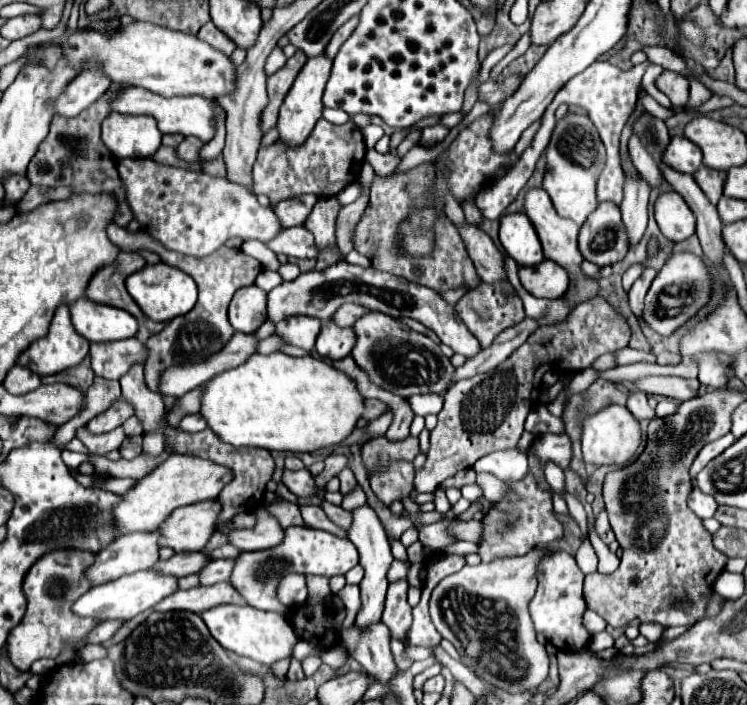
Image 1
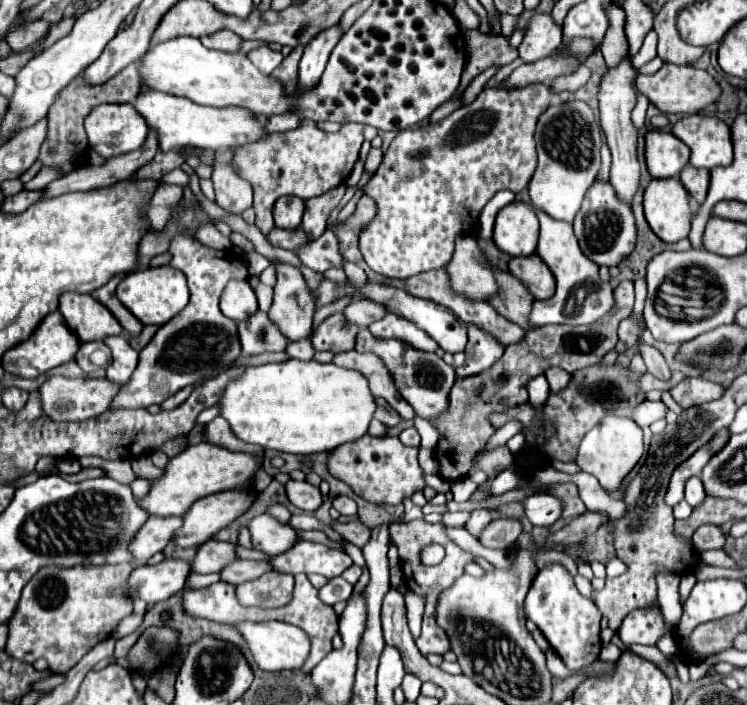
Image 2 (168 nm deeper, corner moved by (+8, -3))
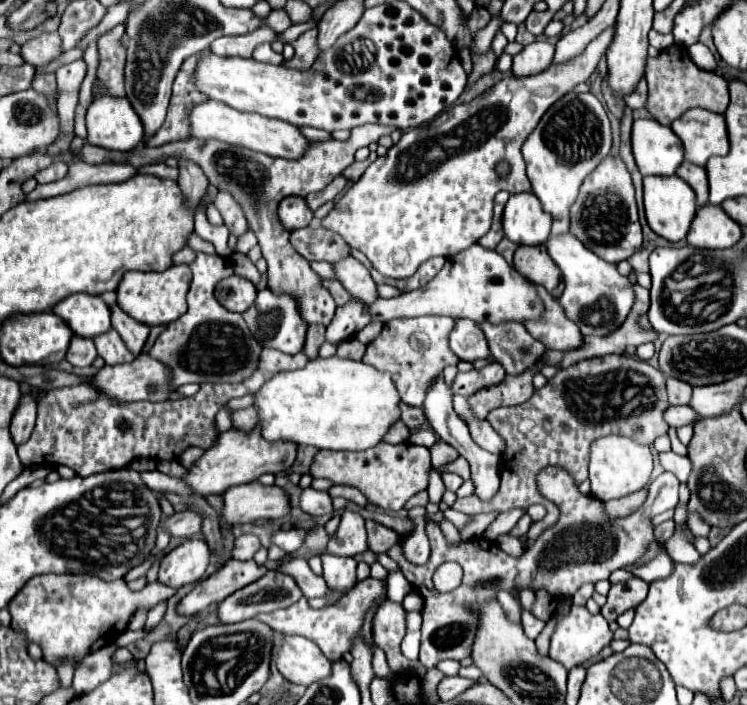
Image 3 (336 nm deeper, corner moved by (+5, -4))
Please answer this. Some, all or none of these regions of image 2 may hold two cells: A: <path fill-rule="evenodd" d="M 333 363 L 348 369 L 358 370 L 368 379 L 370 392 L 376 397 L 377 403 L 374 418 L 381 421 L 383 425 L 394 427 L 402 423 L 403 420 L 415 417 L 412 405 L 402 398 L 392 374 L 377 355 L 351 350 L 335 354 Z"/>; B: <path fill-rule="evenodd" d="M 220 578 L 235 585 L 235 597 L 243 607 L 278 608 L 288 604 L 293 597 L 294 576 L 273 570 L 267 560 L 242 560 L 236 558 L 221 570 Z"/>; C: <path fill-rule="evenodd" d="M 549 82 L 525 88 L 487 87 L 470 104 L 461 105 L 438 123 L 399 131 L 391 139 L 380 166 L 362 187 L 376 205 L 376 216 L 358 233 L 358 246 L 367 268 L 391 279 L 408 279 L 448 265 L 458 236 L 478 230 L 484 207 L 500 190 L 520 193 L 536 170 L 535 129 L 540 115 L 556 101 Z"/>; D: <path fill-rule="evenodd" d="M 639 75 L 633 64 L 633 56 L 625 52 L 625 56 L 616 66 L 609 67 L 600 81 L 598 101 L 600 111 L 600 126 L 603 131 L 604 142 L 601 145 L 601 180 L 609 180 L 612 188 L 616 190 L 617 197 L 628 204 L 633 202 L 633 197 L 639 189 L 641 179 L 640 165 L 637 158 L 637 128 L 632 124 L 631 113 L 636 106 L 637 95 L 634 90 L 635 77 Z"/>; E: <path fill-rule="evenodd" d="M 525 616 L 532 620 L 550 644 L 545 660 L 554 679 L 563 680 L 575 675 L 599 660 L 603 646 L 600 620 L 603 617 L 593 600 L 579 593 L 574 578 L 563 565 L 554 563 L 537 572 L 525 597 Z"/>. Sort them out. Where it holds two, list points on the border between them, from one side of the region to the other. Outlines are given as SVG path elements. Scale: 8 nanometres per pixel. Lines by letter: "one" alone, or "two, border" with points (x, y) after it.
A: two, border (376, 397), (382, 397), (403, 419)
B: two, border (273, 570), (261, 574), (252, 580), (246, 580), (235, 585)
C: one
D: two, border (604, 140), (610, 152), (609, 179)
E: two, border (550, 648), (568, 668), (575, 672)

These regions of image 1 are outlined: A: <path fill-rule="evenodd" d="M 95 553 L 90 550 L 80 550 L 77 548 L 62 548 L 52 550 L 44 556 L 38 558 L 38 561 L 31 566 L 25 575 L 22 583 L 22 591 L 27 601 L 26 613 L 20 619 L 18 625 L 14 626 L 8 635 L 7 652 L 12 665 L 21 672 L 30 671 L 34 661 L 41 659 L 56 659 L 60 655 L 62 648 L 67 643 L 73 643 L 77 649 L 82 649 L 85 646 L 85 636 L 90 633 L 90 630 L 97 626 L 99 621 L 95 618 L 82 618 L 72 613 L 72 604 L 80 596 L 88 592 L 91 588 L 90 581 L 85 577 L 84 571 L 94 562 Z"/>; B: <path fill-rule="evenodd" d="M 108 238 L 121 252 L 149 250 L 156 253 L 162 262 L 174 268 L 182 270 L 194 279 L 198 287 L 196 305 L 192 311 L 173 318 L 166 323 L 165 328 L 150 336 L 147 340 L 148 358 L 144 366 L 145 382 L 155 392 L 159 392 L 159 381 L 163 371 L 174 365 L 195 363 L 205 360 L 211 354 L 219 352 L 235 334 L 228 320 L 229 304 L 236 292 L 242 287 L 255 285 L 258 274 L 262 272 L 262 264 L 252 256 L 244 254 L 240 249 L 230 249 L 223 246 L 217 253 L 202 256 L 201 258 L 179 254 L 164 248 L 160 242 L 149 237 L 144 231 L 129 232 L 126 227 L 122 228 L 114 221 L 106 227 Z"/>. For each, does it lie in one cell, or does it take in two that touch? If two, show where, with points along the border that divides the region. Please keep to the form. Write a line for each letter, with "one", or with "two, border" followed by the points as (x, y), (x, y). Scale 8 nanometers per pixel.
A: one
B: one

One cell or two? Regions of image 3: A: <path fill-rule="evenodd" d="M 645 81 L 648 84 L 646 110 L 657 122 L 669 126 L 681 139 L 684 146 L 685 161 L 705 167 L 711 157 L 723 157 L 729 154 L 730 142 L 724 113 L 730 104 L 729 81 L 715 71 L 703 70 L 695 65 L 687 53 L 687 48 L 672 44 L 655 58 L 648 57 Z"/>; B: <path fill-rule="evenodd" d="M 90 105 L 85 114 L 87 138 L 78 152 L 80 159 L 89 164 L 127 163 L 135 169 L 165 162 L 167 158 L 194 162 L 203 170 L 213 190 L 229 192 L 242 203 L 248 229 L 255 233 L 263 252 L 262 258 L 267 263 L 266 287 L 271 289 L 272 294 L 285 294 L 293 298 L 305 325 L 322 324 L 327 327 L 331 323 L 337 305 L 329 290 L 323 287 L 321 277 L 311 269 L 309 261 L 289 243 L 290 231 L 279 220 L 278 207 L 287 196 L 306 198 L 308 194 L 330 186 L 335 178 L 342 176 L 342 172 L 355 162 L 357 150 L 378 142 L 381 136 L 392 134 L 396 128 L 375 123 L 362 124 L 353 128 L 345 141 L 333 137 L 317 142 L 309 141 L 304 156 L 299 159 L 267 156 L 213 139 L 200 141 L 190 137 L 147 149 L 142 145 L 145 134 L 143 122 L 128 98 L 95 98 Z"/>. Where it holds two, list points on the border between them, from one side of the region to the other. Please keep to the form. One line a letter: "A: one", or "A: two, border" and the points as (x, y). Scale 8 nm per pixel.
A: two, border (723, 114), (700, 107), (692, 107), (670, 126)
B: two, border (85, 142), (120, 151), (128, 151), (142, 145)

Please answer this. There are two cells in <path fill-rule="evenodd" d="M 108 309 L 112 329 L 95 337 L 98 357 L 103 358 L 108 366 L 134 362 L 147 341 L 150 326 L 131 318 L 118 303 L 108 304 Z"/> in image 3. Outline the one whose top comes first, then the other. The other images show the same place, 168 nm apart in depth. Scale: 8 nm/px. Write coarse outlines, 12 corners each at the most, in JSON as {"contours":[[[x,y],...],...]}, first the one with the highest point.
{"contours":[[[118,303],[108,304],[111,327],[127,348],[140,354],[150,326],[137,322]],[[115,329],[94,339],[98,357],[105,365],[134,362],[131,353]]]}

